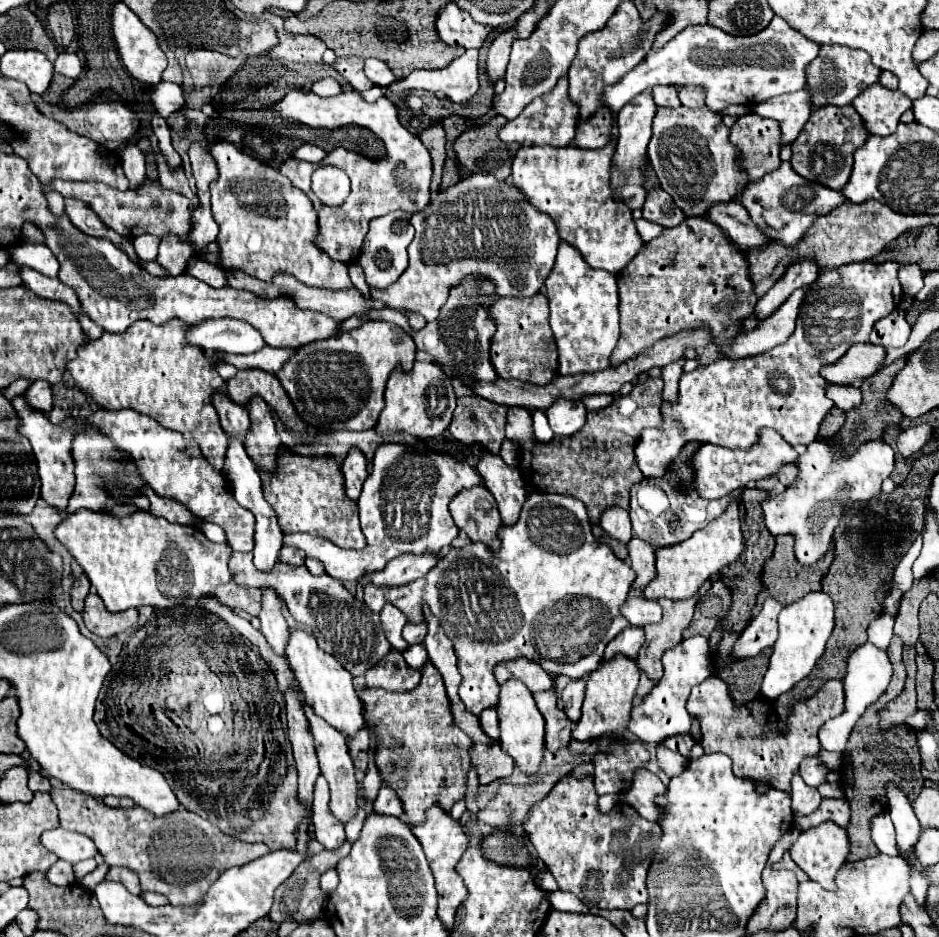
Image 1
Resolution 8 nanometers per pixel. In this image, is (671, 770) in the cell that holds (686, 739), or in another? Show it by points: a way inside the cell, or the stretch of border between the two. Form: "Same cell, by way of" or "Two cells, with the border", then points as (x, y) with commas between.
Two cells, with the border (664, 746), (666, 746), (666, 748), (669, 748), (671, 751), (678, 752), (679, 755), (687, 757)

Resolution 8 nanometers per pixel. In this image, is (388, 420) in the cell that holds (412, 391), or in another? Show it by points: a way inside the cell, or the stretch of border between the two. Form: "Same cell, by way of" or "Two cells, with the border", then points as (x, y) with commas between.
Same cell, by way of (395, 398)

